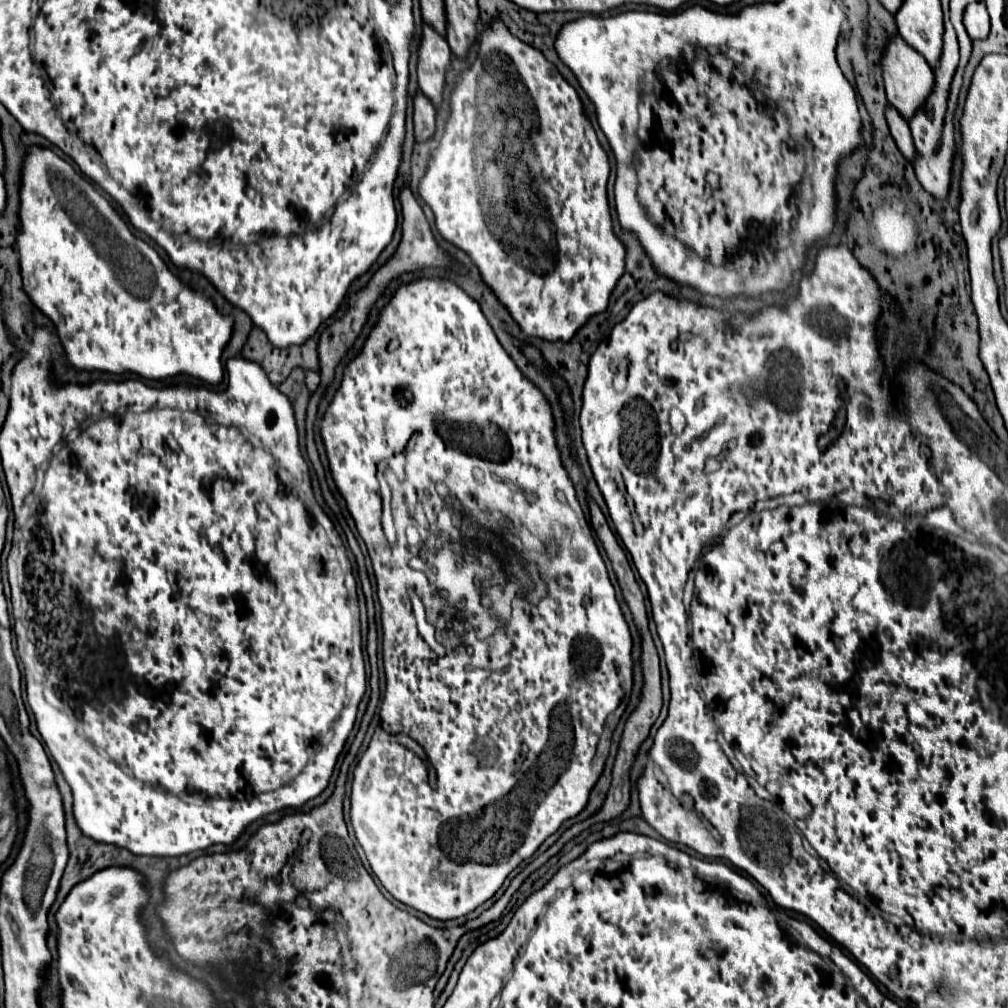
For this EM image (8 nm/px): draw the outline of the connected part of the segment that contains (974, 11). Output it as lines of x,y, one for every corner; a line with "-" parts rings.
983,1
967,5
963,13
963,25
971,39
985,39
989,35
989,13

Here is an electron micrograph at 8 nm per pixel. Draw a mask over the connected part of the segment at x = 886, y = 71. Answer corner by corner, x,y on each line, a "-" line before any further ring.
897,35
887,43
881,55
881,71
885,79
885,91
887,91
889,105
893,105
905,119
909,119
921,107
921,101
925,101
925,97
929,97
933,89
933,81
935,81
933,69
929,67
929,63
925,61
921,53
917,53
911,45
903,41
901,35

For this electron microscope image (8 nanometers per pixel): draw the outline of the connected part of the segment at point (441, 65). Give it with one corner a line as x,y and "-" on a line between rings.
423,23
421,45
417,51
417,77
421,91
437,107
445,85
445,69
451,63
451,49
431,25

